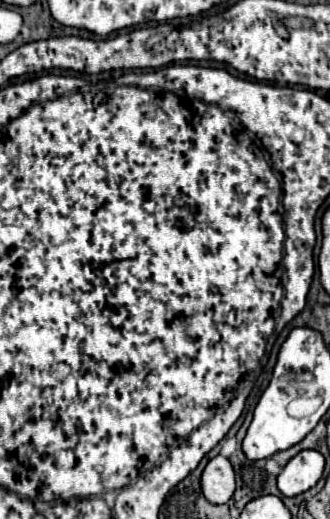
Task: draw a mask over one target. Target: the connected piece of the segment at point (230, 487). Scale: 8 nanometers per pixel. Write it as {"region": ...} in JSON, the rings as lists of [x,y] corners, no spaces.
{"region":[[[216,455],[202,473],[202,493],[210,503],[226,503],[234,493],[234,469],[230,459]]]}

